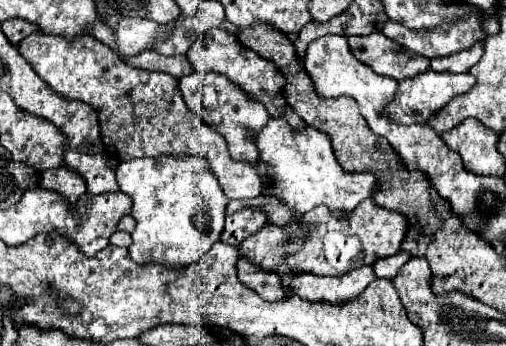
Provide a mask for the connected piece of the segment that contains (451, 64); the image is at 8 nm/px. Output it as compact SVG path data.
M485 40L477 42L477 46L471 46L469 50L461 50L457 54L451 54L449 58L433 58L431 70L435 70L435 72L453 72L453 74L467 72L471 66L475 66L481 60L481 56L485 52L483 46L485 46Z

